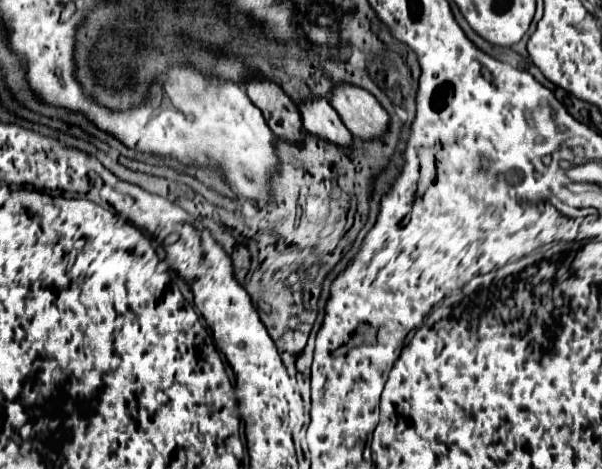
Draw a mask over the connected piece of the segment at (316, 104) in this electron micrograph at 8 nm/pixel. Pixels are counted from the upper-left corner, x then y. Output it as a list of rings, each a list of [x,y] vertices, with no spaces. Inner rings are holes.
[[[313,99],[313,101],[305,101],[305,103],[297,103],[297,107],[301,109],[303,127],[309,133],[313,133],[321,139],[329,139],[331,143],[345,145],[345,147],[353,141],[353,135],[341,123],[337,111],[329,105],[327,99]]]

